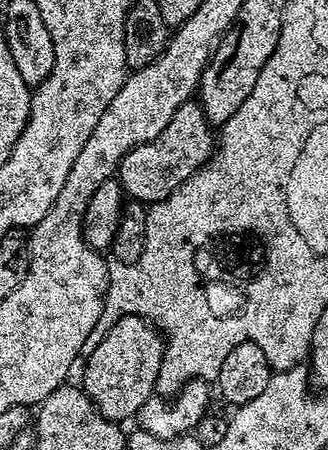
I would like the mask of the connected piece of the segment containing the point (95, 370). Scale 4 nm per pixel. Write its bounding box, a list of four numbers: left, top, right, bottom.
[81,314,165,423]

